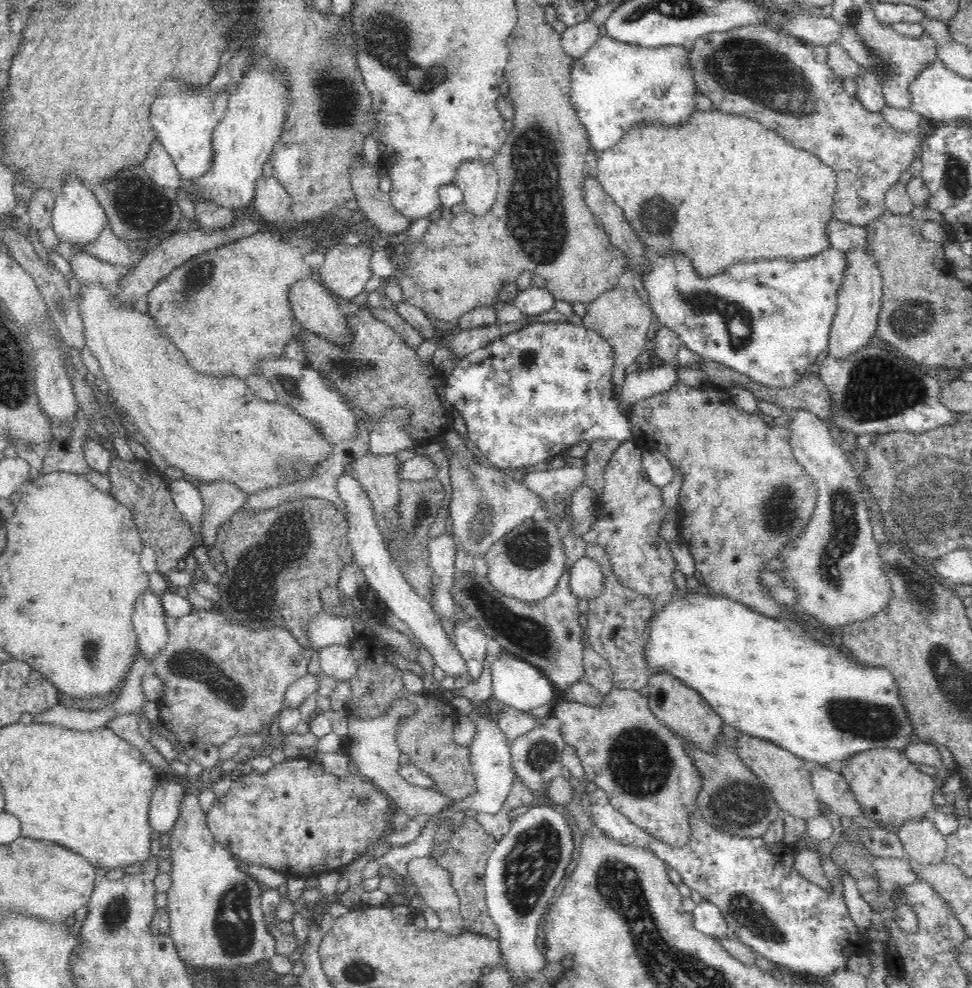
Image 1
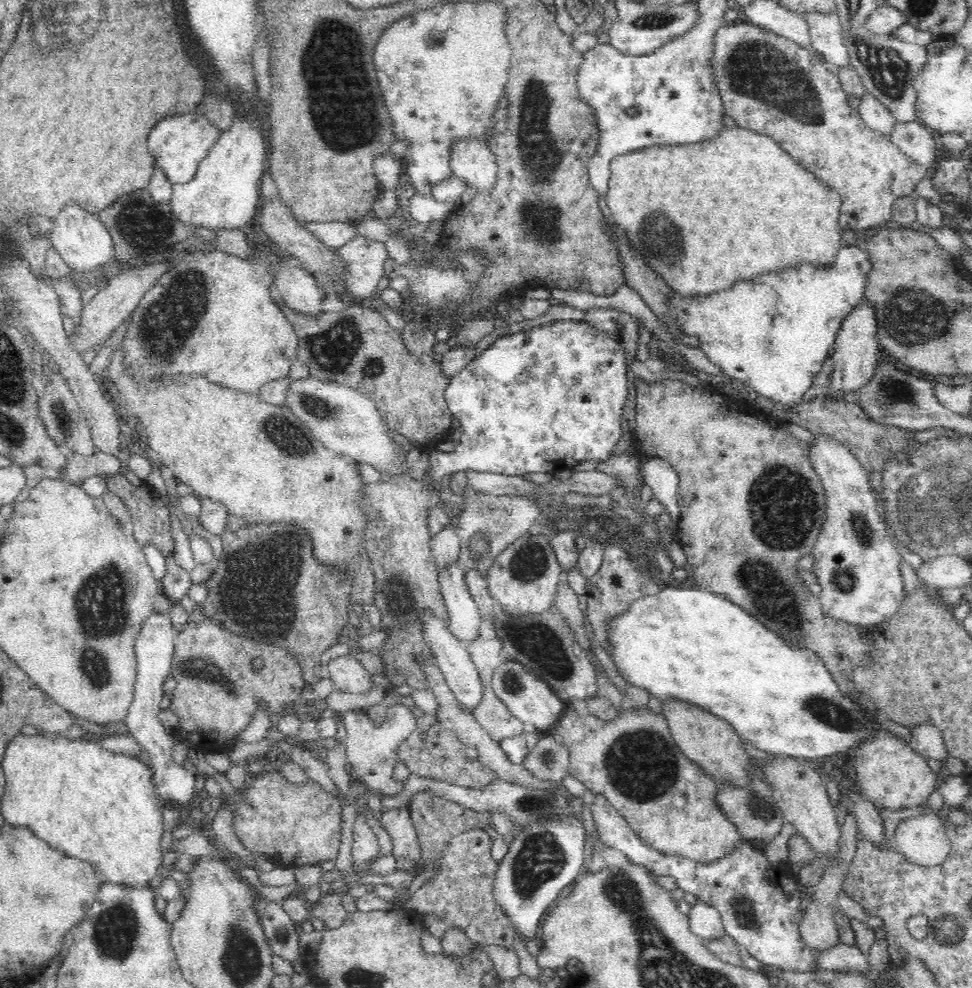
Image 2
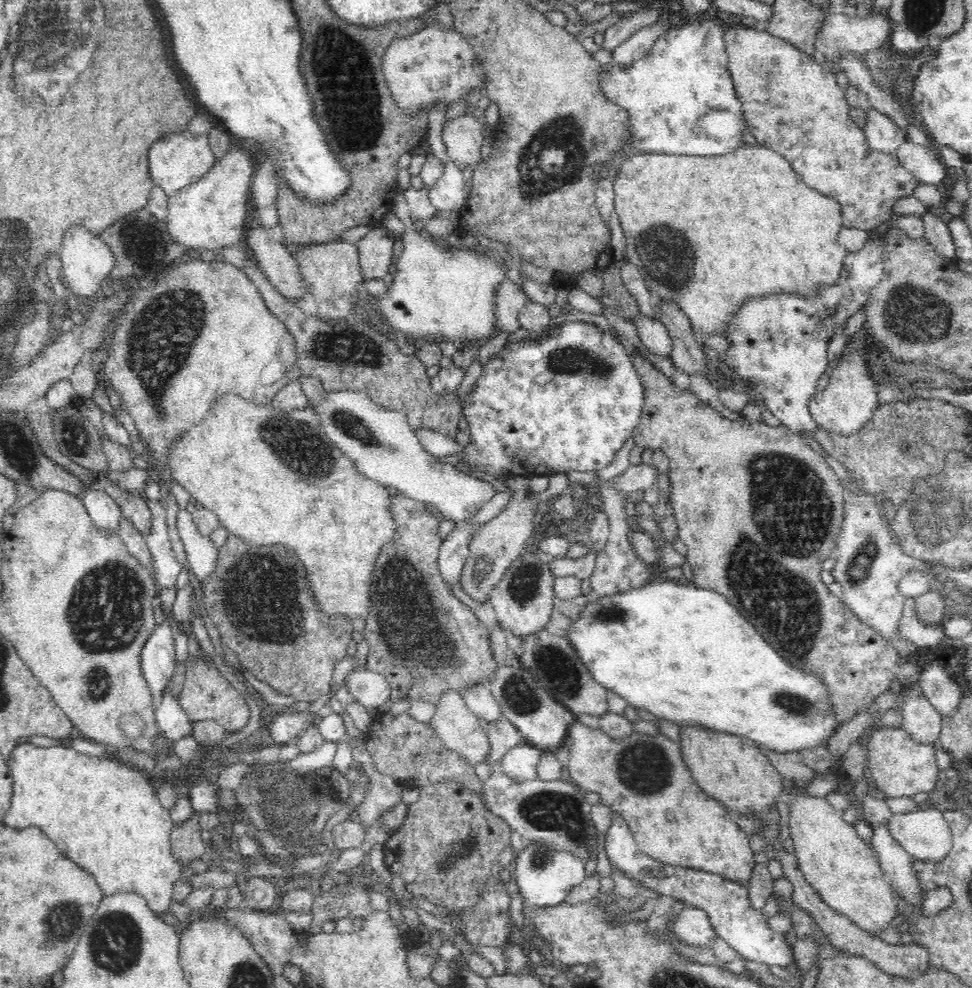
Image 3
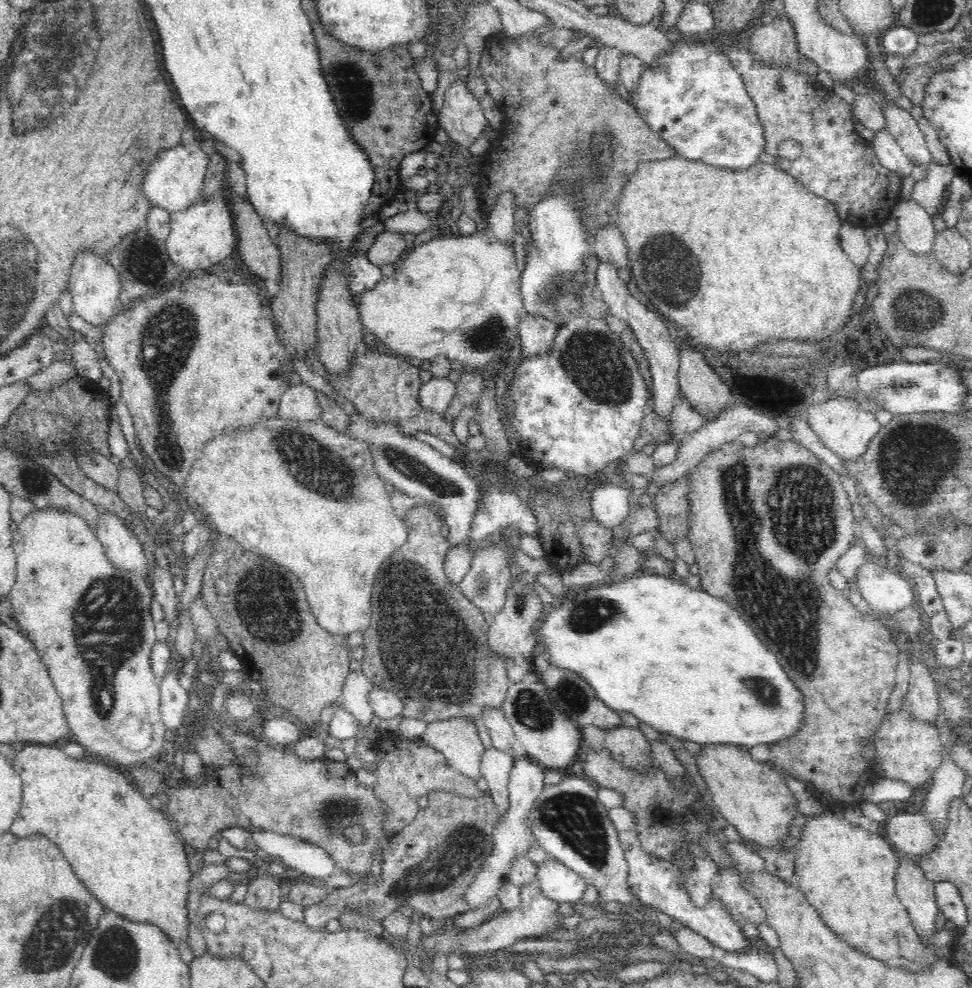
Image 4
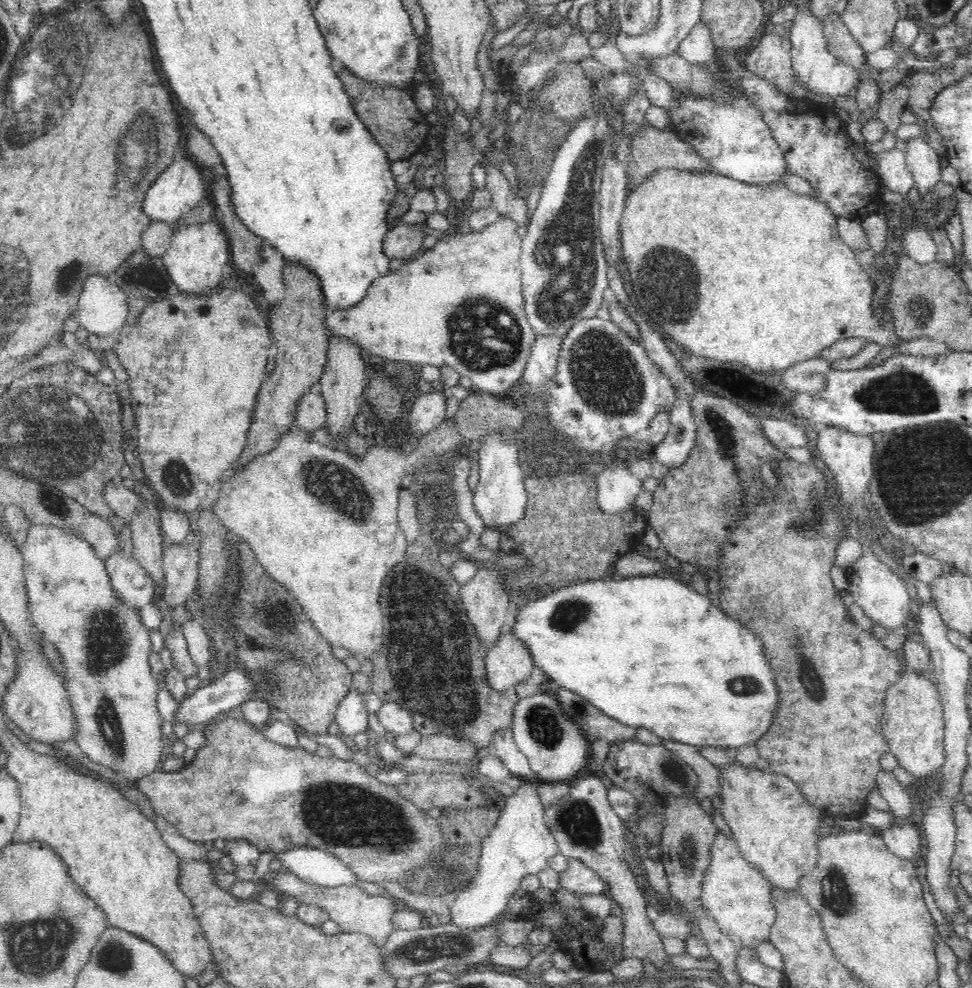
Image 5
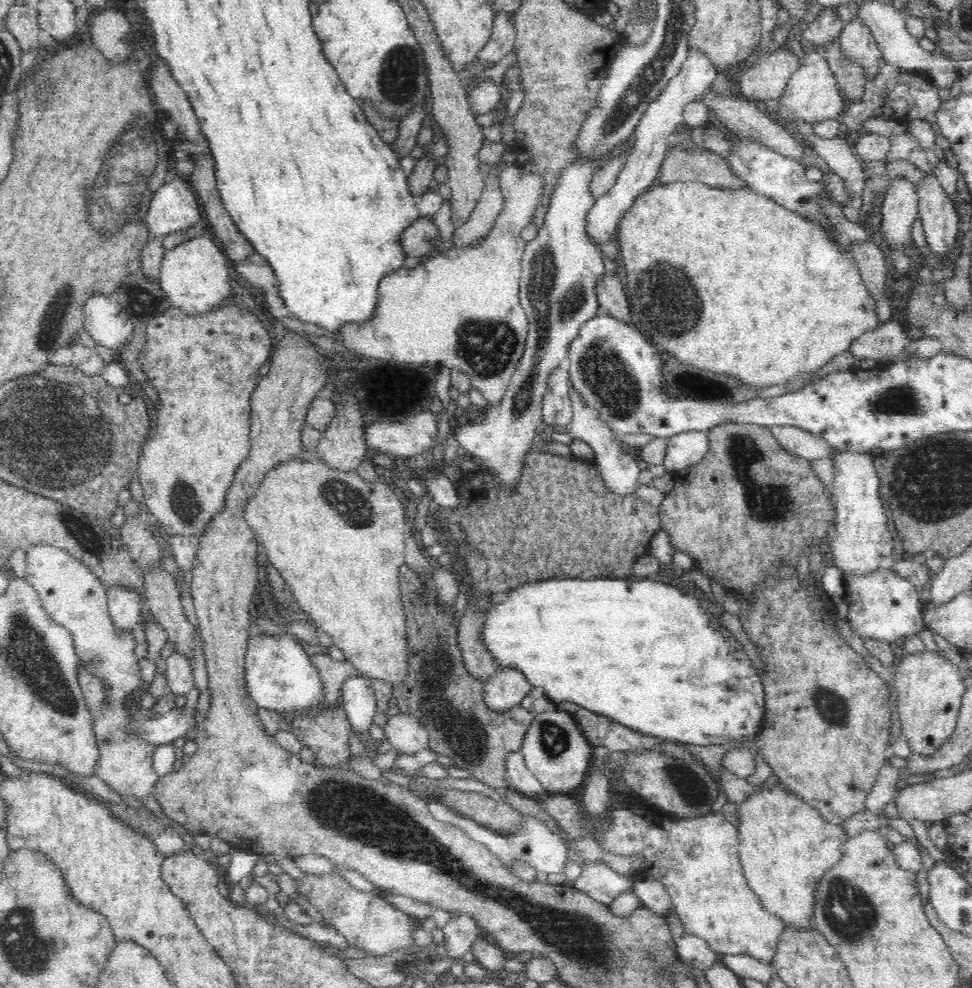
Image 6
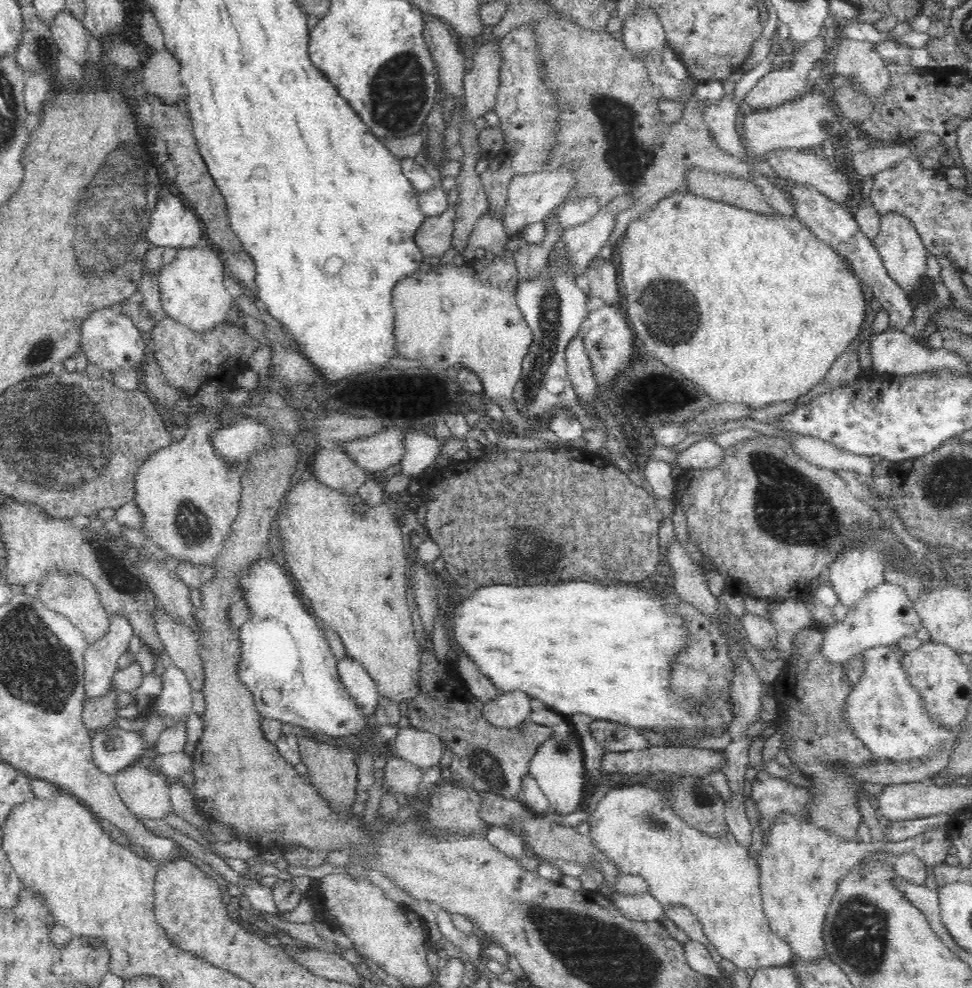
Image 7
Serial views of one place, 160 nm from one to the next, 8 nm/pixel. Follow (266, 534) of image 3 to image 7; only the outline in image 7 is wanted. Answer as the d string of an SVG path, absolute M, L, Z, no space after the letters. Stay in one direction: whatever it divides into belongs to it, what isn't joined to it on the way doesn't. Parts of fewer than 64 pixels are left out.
M312 476L308 481L301 481L295 484L292 492L287 498L287 511L280 516L279 534L283 542L283 551L286 555L286 566L290 570L290 576L295 582L299 593L303 600L308 604L311 613L314 617L323 624L326 630L333 630L342 638L342 643L347 650L347 655L355 658L368 671L380 697L390 699L398 705L405 703L420 696L420 673L421 673L421 649L415 638L412 613L407 602L407 558L408 552L405 549L402 533L400 532L400 521L394 516L394 513L388 509L388 505L381 505L379 507L370 508L362 503L358 495L346 495L340 491L328 489L326 485L322 485L316 477Z

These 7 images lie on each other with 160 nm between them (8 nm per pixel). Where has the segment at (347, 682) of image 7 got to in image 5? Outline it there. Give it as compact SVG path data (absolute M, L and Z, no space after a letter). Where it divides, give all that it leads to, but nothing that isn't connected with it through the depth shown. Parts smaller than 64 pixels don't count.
M352 689L340 702L336 711L335 722L338 724L344 737L356 736L368 730L368 709L364 695Z

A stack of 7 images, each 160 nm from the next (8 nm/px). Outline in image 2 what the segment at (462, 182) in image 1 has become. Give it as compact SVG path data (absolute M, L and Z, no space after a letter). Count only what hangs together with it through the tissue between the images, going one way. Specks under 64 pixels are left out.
M465 141L453 147L453 175L479 194L489 194L498 182L498 165L489 148L478 141Z

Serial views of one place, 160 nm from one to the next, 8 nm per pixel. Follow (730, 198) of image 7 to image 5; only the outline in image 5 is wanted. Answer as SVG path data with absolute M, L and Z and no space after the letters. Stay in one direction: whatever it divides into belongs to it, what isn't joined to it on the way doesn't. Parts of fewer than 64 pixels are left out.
M648 123L645 128L636 134L633 139L631 159L626 163L627 175L629 180L629 190L643 183L648 177L658 169L676 167L678 170L692 171L692 173L710 173L712 168L707 161L696 154L696 149L688 143L684 143L674 132L663 132L653 128Z

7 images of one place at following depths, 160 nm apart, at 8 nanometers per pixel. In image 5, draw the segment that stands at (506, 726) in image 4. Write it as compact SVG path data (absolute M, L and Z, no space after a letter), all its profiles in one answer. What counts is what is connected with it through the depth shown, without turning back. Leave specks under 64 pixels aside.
M504 729L495 734L491 752L510 771L512 782L530 781L536 784L541 782L530 768L526 755L517 747L512 729Z

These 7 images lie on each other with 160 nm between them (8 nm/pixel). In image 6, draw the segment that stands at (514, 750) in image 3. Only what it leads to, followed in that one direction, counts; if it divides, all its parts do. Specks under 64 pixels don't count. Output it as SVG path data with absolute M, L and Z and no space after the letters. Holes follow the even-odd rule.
M460 814L454 818L453 824L464 830L464 832L469 832L470 837L476 840L476 842L487 845L510 869L512 860L528 862L536 871L546 872L546 874L560 874L566 868L568 858L564 842L560 839L560 836L556 836L542 821L535 817L524 819L522 823L523 827L521 828L522 832L518 832L518 834L489 834L488 832L484 832L483 827L471 818L462 817ZM453 913L447 925L442 927L444 951L450 961L458 963L468 951L476 938L482 935L476 919L470 915Z

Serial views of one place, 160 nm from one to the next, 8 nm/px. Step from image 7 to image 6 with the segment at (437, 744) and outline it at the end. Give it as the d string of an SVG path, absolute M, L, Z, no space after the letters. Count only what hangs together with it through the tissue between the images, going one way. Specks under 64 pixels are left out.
M411 714L389 717L384 729L386 740L399 754L413 755L429 746L430 733Z

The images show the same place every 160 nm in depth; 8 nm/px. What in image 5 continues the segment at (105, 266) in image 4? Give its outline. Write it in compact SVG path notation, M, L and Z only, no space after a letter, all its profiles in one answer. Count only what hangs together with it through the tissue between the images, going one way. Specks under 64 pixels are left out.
M89 276L78 299L76 316L89 333L115 336L129 323L126 293L108 277Z

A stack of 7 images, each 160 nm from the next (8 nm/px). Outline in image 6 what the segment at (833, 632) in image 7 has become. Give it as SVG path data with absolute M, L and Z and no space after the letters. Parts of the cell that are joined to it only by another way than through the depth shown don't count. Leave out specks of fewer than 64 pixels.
M886 565L868 576L852 576L845 582L844 603L848 604L847 621L853 635L866 640L880 640L893 643L906 640L911 635L919 635L926 629L923 623L921 606L923 594L920 594L908 581L897 576L890 565Z

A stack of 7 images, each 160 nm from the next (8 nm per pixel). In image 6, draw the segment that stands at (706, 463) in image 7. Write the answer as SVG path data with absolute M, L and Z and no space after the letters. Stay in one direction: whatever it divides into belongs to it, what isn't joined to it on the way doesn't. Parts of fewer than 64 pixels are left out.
M688 431L668 439L665 467L668 471L685 472L687 468L699 463L708 452L707 432Z

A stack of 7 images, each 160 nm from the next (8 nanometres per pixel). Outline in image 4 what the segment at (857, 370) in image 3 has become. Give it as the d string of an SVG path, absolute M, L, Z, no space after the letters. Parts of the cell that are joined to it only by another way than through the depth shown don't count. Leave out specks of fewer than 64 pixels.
M830 400L820 406L810 406L806 409L810 412L808 420L810 428L820 437L820 441L836 453L842 459L842 462L856 462L867 451L872 437L880 432L880 424L872 411L868 412L862 408L860 401L848 400Z

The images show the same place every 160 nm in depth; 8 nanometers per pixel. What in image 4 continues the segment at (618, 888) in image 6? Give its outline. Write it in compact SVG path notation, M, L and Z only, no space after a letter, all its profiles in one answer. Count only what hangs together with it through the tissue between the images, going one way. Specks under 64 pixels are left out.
M549 857L543 865L537 866L536 885L550 900L578 903L588 883L577 872Z

